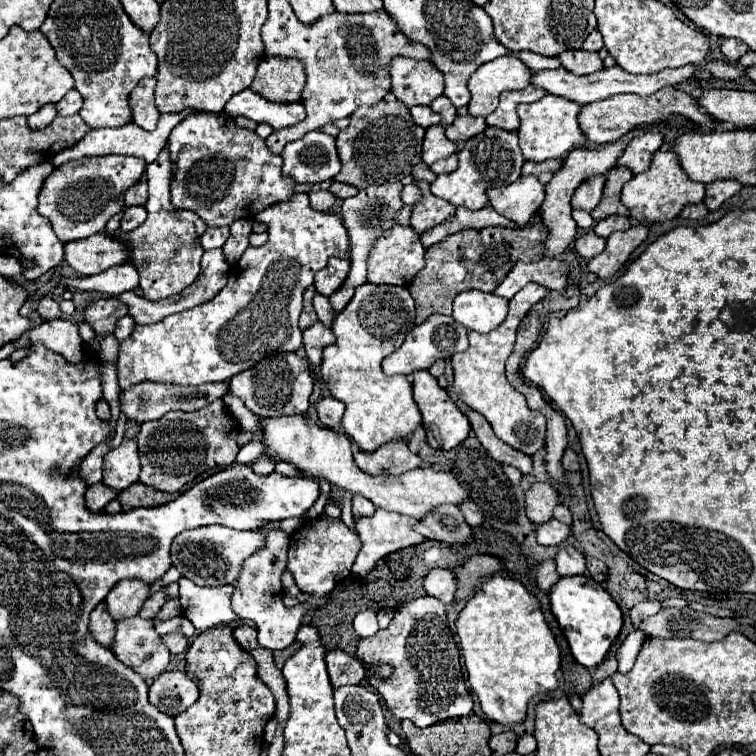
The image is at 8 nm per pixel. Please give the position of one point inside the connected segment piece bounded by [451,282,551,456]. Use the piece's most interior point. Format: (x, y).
(480, 382)

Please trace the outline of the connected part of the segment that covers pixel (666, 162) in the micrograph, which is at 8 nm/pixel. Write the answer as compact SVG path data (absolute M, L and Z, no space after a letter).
M657 150L651 168L647 172L633 176L621 190L621 202L629 208L631 218L645 224L673 220L683 210L685 204L699 204L703 202L703 196L705 196L705 186L701 182L689 180L681 164L677 162L677 156L669 150Z

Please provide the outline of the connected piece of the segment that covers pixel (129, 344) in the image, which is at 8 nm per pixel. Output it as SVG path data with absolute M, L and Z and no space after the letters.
M295 194L287 202L277 202L255 216L257 222L267 224L269 240L261 248L247 248L239 262L231 266L227 286L211 300L193 306L191 310L171 314L155 324L135 326L133 336L121 342L119 348L119 386L129 388L131 384L153 380L153 382L175 382L175 384L205 384L225 382L231 376L251 368L255 362L281 352L281 310L289 306L301 306L301 292L313 284L313 274L325 268L327 258L343 258L349 250L347 230L341 218L333 212L317 212L309 204L307 194Z

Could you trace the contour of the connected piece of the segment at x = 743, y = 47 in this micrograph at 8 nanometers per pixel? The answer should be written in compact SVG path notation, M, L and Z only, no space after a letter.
M723 38L723 42L721 42L721 52L723 52L723 54L727 56L727 60L733 62L733 64L735 64L747 50L749 50L747 44L741 42L741 40L737 40L737 38Z

